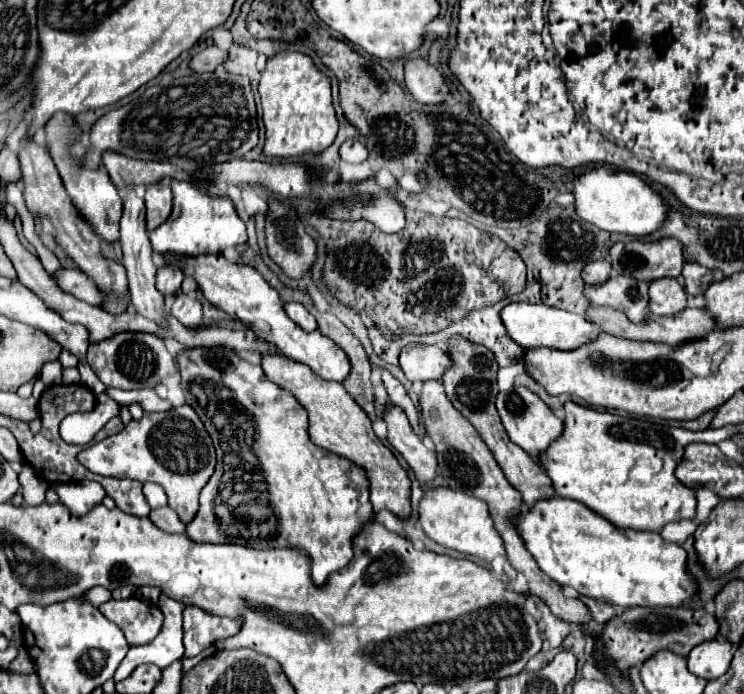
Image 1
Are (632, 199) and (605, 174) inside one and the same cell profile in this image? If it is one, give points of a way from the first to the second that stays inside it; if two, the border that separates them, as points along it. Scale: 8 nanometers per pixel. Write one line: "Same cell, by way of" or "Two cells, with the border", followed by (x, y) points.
Same cell, by way of (620, 195)

